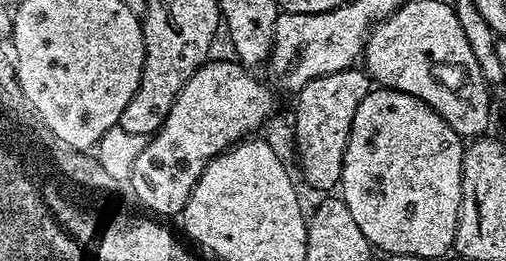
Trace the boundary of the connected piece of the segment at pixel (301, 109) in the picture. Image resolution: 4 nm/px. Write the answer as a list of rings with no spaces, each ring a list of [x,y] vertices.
[[[351,67],[339,73],[324,75],[320,79],[312,79],[305,87],[297,90],[294,145],[298,148],[298,165],[302,168],[302,177],[312,188],[326,189],[322,191],[339,188],[352,119],[356,115],[356,107],[360,107],[360,99],[364,99],[371,88],[371,78],[361,68]]]

